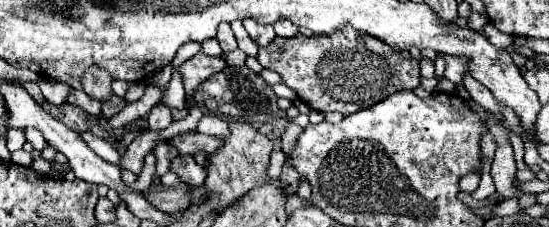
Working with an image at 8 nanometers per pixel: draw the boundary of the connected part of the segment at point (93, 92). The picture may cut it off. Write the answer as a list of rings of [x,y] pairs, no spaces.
[[[96,71],[100,75],[100,79],[82,79],[82,85],[84,85],[84,91],[94,97],[94,99],[100,99],[100,101],[106,101],[110,95],[112,95],[112,89],[110,89],[110,83],[112,83],[112,77],[110,75],[102,75],[100,71]]]

